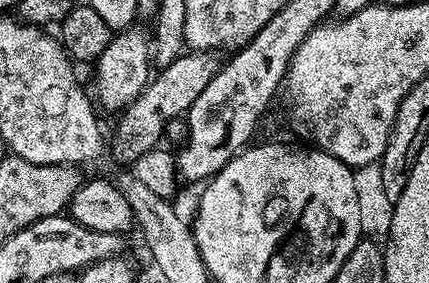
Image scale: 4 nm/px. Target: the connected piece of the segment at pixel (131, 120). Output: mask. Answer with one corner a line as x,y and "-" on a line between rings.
214,50
192,51
179,55
168,67
162,68
148,82
145,90
122,112
119,125
115,129
115,136
109,139
109,155
119,163
134,165
145,153
156,150
167,134
169,121
183,119
187,110
201,97
201,89
213,81
219,71
221,59

